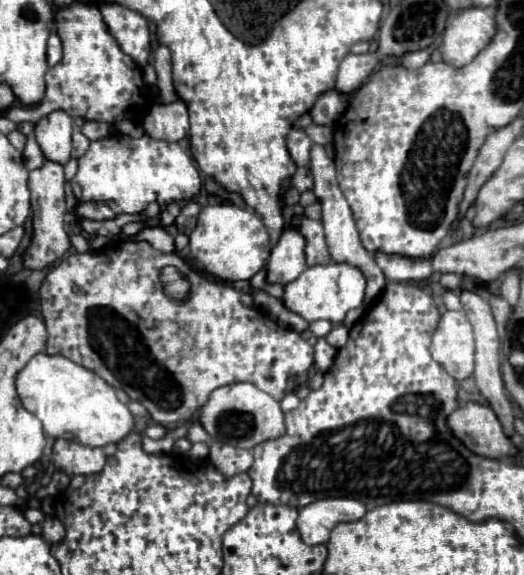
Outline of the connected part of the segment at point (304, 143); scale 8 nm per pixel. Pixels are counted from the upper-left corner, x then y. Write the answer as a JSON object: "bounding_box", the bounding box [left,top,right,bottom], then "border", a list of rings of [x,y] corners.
{"bounding_box":[288,129,312,165],"border":[[[292,129],[288,133],[288,139],[294,139],[294,163],[296,165],[308,165],[310,161],[310,147],[312,147],[312,141],[310,137],[306,135],[304,129]]]}

